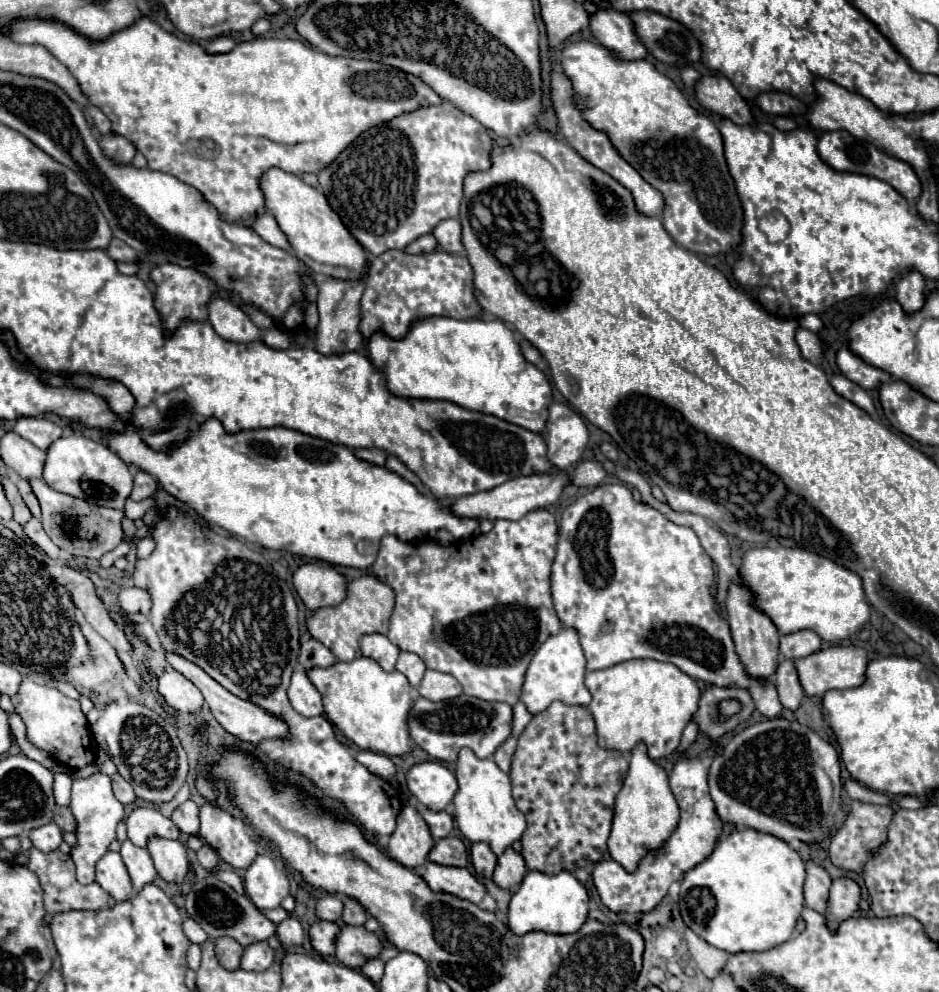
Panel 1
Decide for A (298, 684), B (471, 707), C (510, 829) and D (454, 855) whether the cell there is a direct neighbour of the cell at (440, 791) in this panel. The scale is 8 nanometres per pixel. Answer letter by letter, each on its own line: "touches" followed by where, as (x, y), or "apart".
A: apart
B: touches (439, 761)
C: touches (456, 788)
D: apart

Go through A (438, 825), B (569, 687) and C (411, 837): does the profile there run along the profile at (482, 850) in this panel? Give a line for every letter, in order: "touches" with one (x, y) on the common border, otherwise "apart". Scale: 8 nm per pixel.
A: apart
B: apart
C: apart

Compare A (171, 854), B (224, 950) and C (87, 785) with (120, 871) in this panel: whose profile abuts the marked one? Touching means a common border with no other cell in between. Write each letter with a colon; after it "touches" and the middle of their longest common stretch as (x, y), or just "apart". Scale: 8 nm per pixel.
A: apart
B: apart
C: touches (96, 866)

